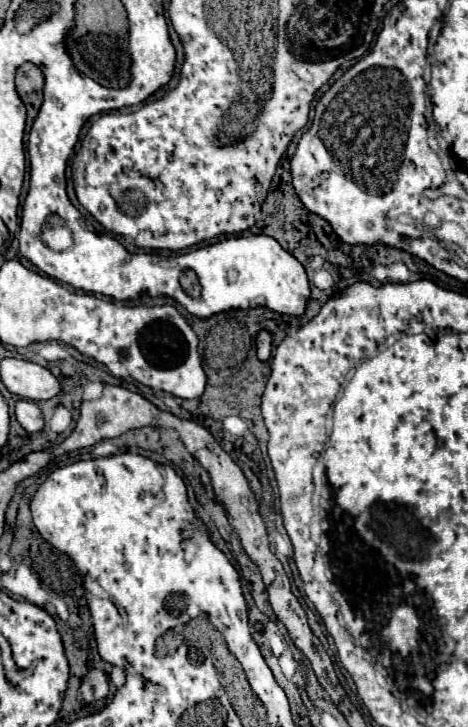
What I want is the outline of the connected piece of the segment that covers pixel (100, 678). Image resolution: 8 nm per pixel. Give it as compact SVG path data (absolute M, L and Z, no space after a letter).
M91 669L79 687L79 699L83 703L95 703L99 699L105 699L109 693L109 679L103 669Z

